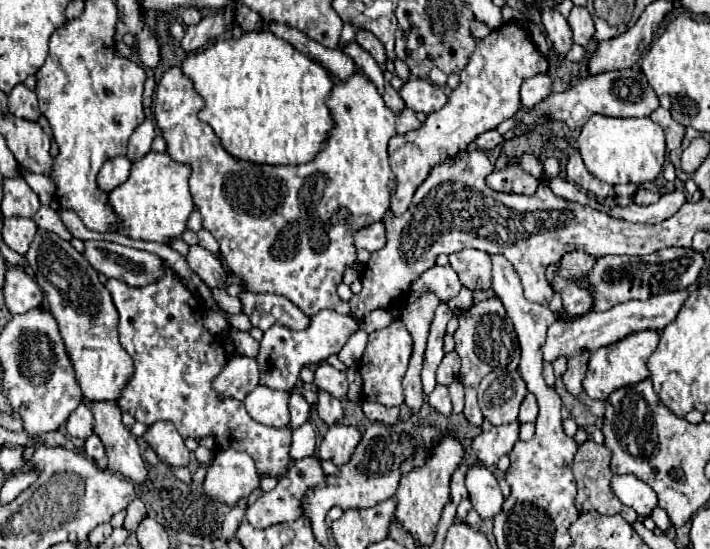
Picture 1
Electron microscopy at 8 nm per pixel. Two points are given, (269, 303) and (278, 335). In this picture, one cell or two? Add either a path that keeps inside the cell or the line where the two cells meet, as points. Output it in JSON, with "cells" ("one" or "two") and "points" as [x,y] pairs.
{"cells":"two","points":[[263,333],[270,329],[272,326],[274,326],[275,324],[292,328],[292,330],[305,330],[311,324],[311,317]]}

